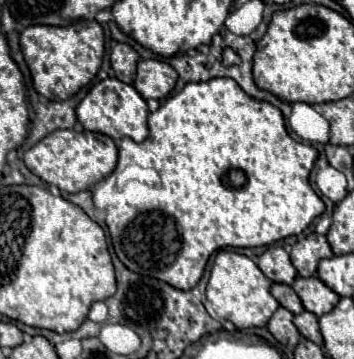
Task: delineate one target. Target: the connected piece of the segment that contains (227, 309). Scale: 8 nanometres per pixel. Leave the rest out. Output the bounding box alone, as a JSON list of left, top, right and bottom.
[204,251,278,329]

